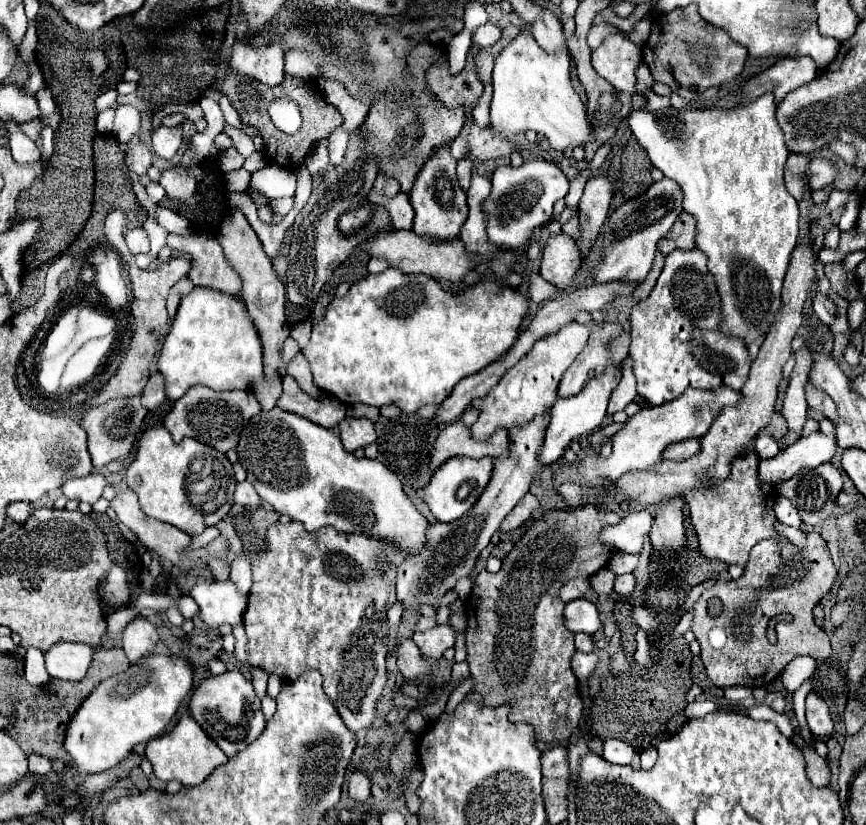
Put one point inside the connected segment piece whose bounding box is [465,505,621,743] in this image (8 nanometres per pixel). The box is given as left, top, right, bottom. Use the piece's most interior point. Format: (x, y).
(518, 650)

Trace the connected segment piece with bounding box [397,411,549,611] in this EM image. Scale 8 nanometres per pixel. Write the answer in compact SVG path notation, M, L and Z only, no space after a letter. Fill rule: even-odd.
M549 411L545 415L535 417L525 427L511 429L509 433L513 443L511 457L497 459L493 477L487 489L483 491L483 495L479 497L479 501L473 505L471 513L459 517L453 523L435 521L429 525L427 545L423 545L423 549L415 557L407 557L397 571L397 603L401 603L405 611L419 611L421 605L435 607L437 599L443 597L447 591L451 591L461 577L471 575L471 571L477 565L479 553L489 545L501 521L529 491L529 485L533 483L533 479L541 475L543 465L539 463L537 455L539 455L539 447L543 445L547 421L549 421Z

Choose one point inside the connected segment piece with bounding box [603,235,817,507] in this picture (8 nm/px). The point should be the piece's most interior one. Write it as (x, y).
(729, 436)

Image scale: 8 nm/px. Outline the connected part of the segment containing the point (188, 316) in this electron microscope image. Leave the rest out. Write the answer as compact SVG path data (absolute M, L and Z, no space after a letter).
M195 287L181 299L157 365L165 377L165 393L171 401L183 397L193 385L205 385L213 391L245 391L263 377L263 345L259 341L259 331L239 297Z

